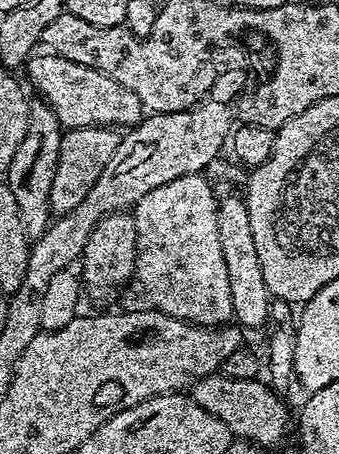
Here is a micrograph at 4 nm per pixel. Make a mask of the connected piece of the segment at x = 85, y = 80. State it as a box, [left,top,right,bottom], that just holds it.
[25,55,145,130]

